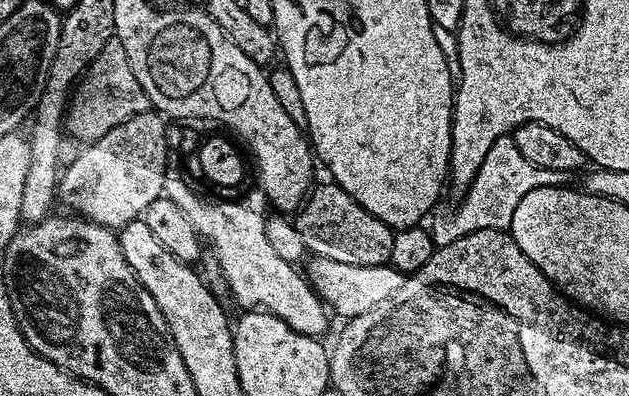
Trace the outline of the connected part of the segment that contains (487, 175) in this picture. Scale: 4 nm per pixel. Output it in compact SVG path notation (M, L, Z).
M502 137L496 139L483 160L483 165L475 175L474 181L464 192L461 208L454 219L449 219L445 227L432 228L433 242L437 247L446 247L464 235L475 233L479 229L495 229L504 231L511 225L511 217L515 217L515 209L519 201L531 193L531 189L540 187L563 187L570 182L571 175L568 171L555 169L539 169L539 165L531 165L525 160L523 153L515 149L512 138Z

